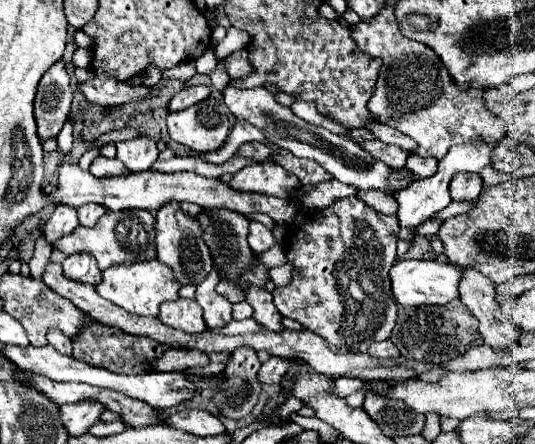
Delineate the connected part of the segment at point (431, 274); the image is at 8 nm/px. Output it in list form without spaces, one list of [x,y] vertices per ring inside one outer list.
[[[398,260],[390,268],[392,290],[396,302],[402,306],[422,306],[422,304],[446,304],[458,298],[458,282],[462,280],[462,268],[452,266],[448,262],[436,260]]]

